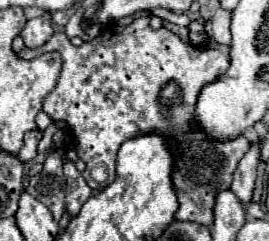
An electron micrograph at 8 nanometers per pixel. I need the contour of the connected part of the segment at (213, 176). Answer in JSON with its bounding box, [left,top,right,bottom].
[19,17,251,225]

